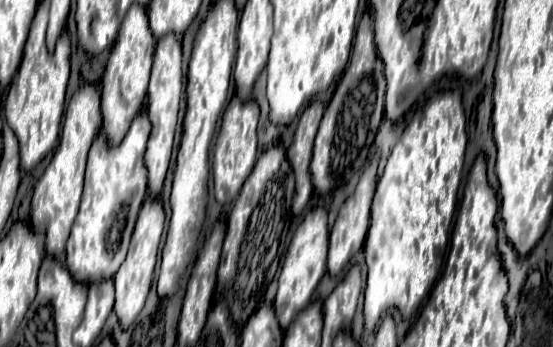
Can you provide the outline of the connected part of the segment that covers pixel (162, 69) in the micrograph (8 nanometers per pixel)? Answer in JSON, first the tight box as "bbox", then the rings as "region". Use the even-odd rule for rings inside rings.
{"bbox":[146,37,182,197],"region":[[[166,37],[166,41],[158,41],[154,51],[154,65],[148,85],[148,117],[152,123],[148,149],[146,149],[146,169],[148,169],[148,195],[156,197],[162,191],[162,183],[168,171],[172,143],[174,143],[174,129],[178,117],[178,103],[182,93],[182,47],[180,37]]]}

